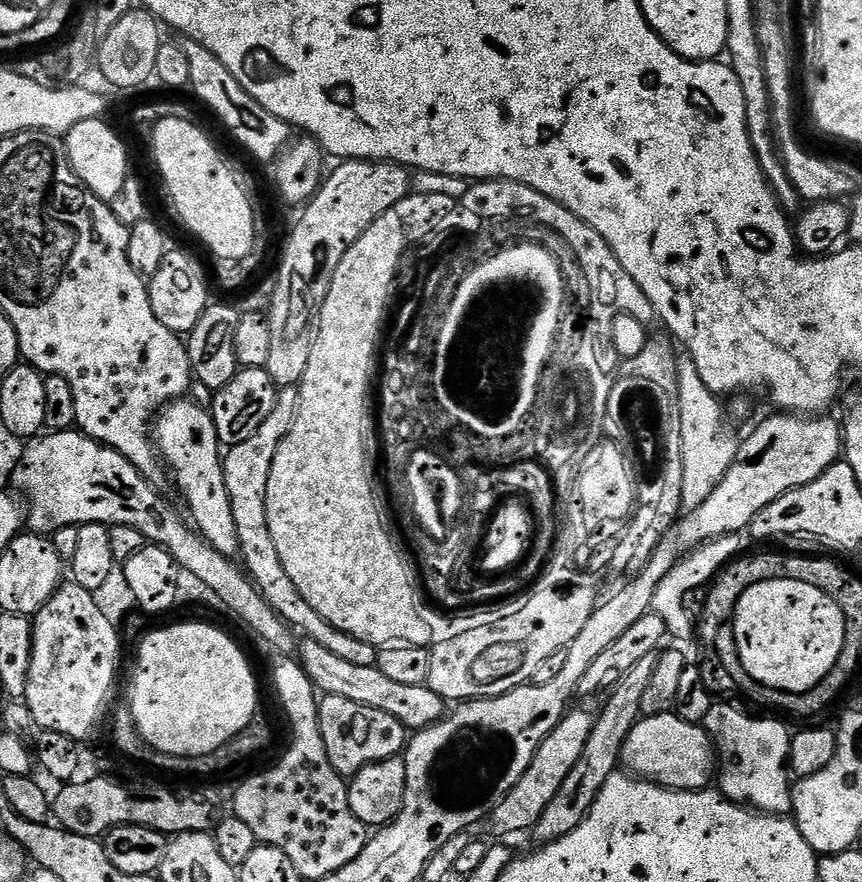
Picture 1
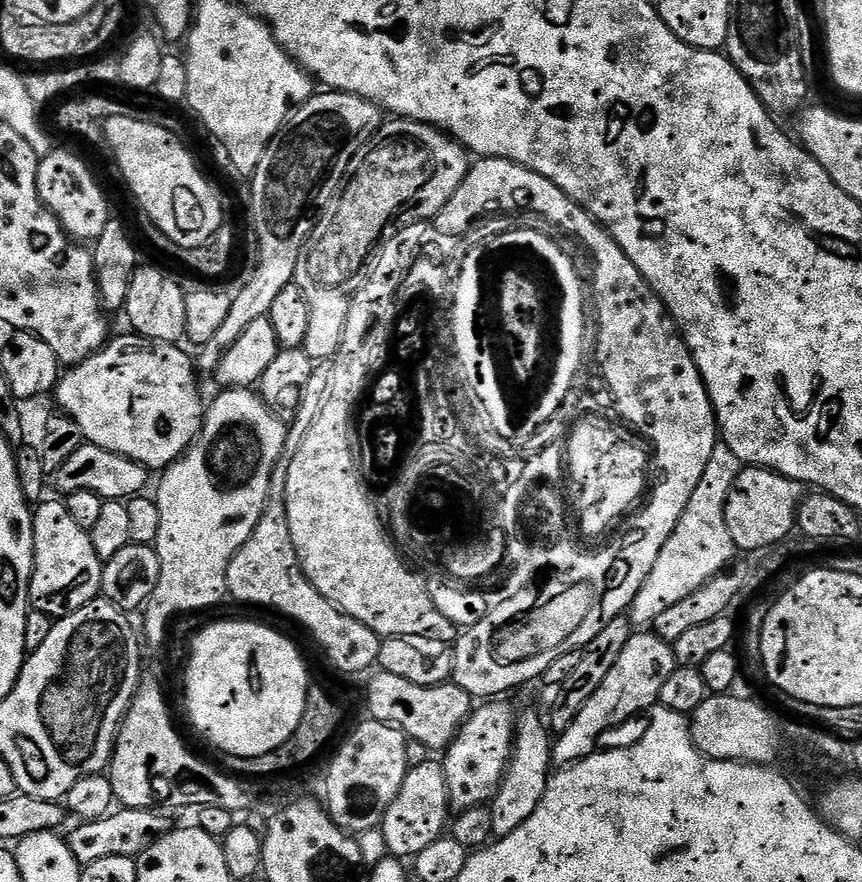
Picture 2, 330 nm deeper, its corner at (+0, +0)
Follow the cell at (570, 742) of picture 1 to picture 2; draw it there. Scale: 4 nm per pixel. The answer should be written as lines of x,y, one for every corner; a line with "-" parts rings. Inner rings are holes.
648,630
637,631
626,642
626,650
618,654
610,674
602,681
602,686
590,694
590,702
578,710
578,718
570,722
566,731
555,737
552,745
552,758
557,765
577,764
582,758
597,751
600,735
627,722
639,712
647,713
659,701
662,682
678,667
673,645
668,644
661,636

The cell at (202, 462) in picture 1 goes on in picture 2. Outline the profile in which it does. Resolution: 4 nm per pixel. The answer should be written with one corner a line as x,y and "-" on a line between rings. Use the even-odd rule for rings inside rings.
132,336
109,339
91,358
69,367
61,375
54,389
54,397
64,407
61,408
63,415
70,417
82,430
87,443
102,446
102,450
110,450
143,464
149,470
163,470
180,459
200,433
206,404
200,401
200,388
196,385
198,372
193,357
191,360
176,344
136,344
137,337

